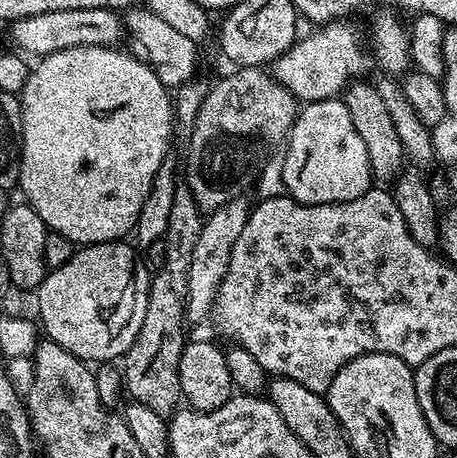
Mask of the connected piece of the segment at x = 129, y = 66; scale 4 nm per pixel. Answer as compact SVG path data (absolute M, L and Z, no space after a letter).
M84 45L83 47L71 47L70 49L64 49L63 51L55 51L54 53L49 53L46 57L40 58L30 68L29 78L27 83L22 87L19 94L19 100L21 103L21 180L19 182L19 189L25 192L24 200L27 204L32 207L35 212L39 215L39 219L43 219L46 230L63 235L67 239L71 239L78 246L84 247L86 245L98 245L104 241L115 241L126 236L125 232L132 230L137 223L137 216L139 211L143 207L143 199L147 199L147 195L153 189L153 180L155 175L159 171L159 167L165 160L167 160L167 154L165 153L169 149L169 141L171 145L171 138L173 137L173 97L171 96L170 90L165 87L163 83L155 75L155 71L142 60L138 60L137 57L133 55L132 52L125 51L125 53L120 53L122 50L117 47L106 47L104 45Z

